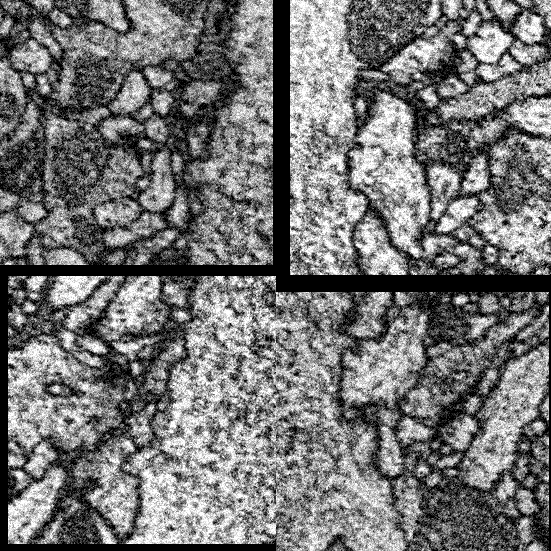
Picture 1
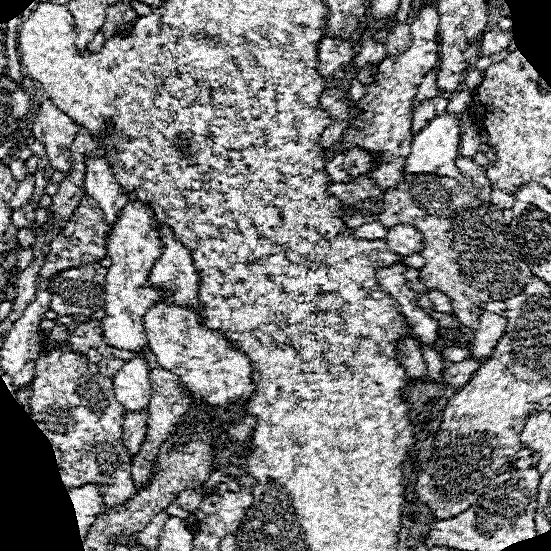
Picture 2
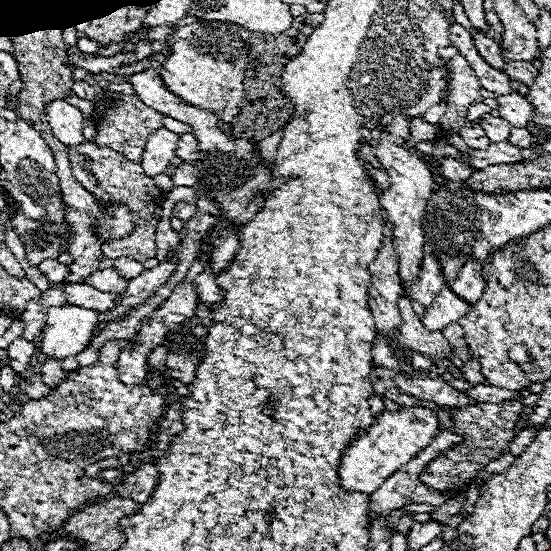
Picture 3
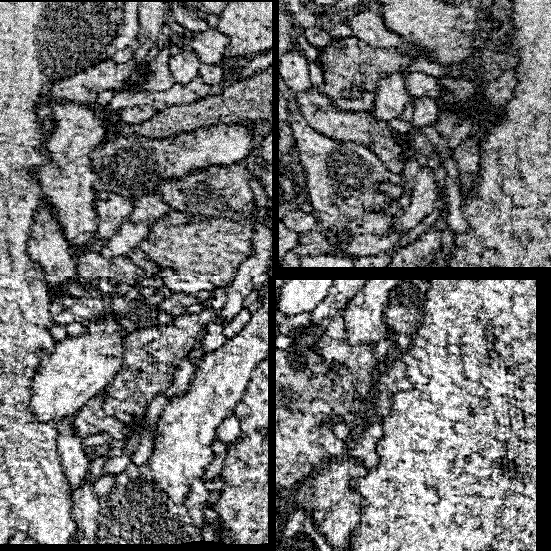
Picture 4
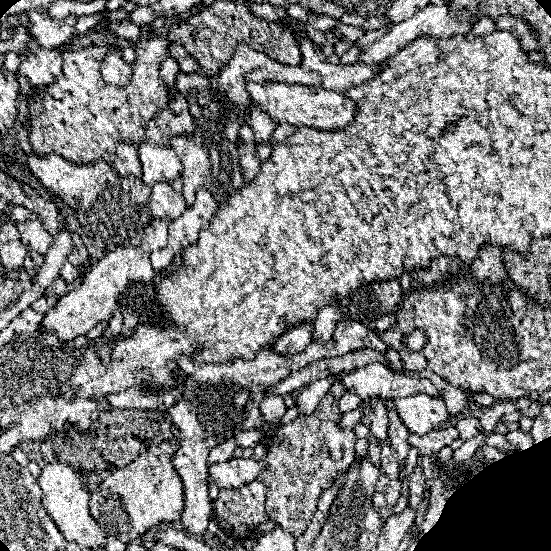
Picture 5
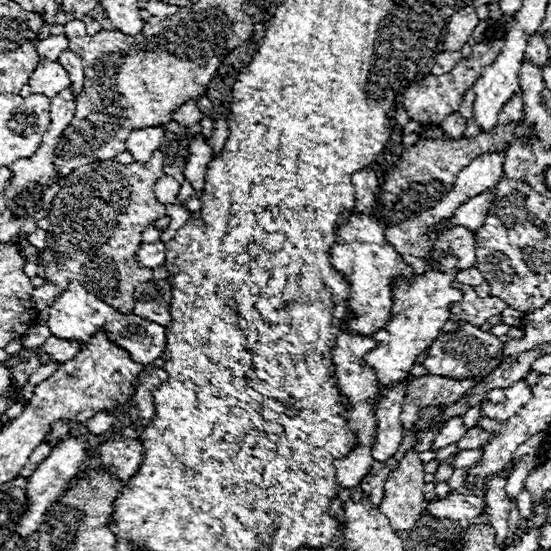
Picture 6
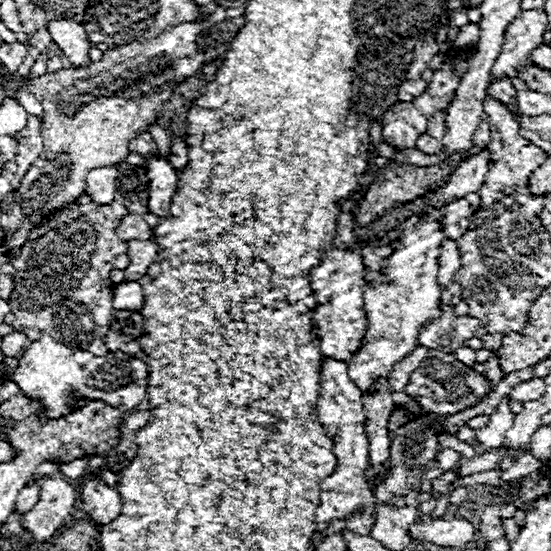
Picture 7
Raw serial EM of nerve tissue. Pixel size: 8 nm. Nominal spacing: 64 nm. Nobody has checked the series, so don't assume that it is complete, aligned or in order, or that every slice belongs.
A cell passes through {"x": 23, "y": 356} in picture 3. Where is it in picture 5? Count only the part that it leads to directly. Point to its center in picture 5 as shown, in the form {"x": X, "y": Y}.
{"x": 467, "y": 426}

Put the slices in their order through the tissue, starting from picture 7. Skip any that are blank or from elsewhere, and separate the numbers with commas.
7, 6, 2, 1, 4, 3, 5

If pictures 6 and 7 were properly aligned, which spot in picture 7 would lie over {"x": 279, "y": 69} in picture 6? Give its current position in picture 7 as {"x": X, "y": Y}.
{"x": 243, "y": 99}

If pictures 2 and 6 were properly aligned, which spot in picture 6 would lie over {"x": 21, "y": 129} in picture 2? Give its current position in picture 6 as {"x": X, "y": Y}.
{"x": 432, "y": 519}

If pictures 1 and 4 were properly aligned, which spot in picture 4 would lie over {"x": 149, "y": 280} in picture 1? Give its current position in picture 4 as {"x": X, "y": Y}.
{"x": 372, "y": 301}

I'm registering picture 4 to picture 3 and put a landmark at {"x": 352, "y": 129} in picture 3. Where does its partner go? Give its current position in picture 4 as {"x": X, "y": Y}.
{"x": 33, "y": 81}

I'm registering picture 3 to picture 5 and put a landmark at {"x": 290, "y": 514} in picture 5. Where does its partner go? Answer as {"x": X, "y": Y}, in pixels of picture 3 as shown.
{"x": 92, "y": 163}

